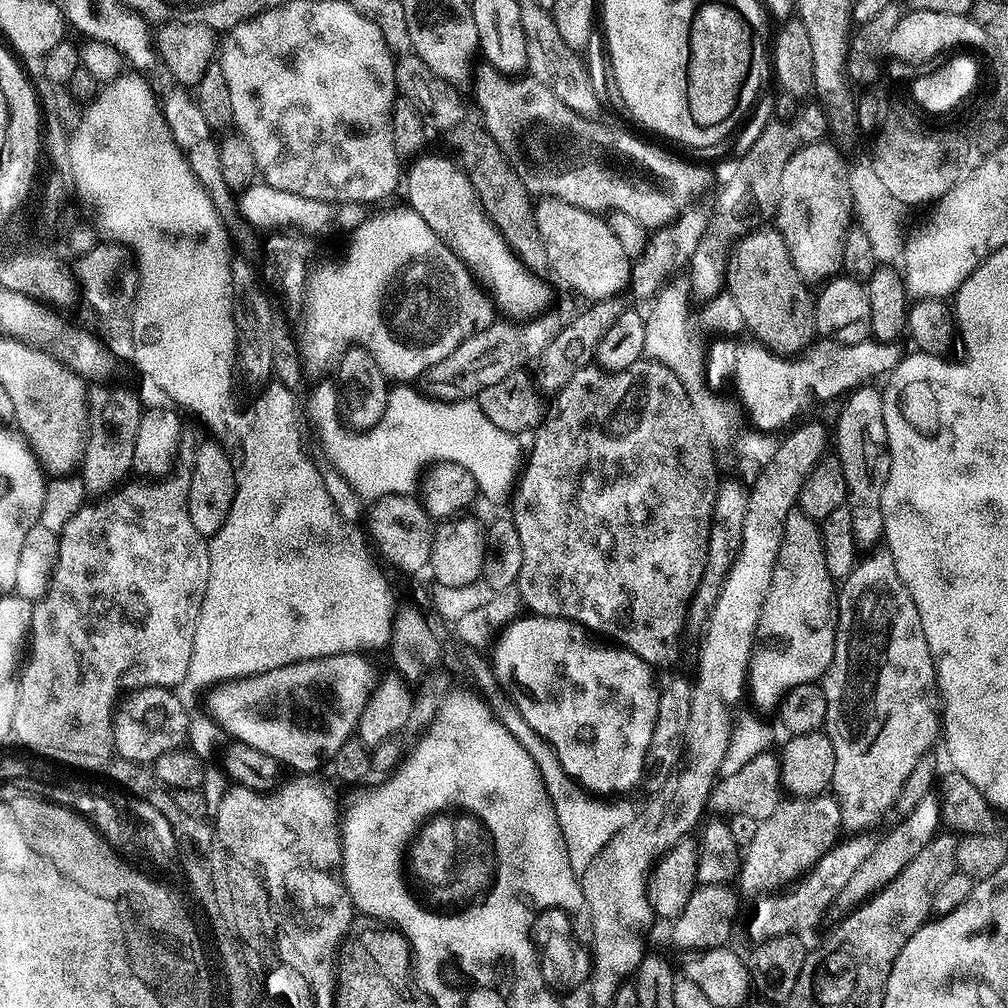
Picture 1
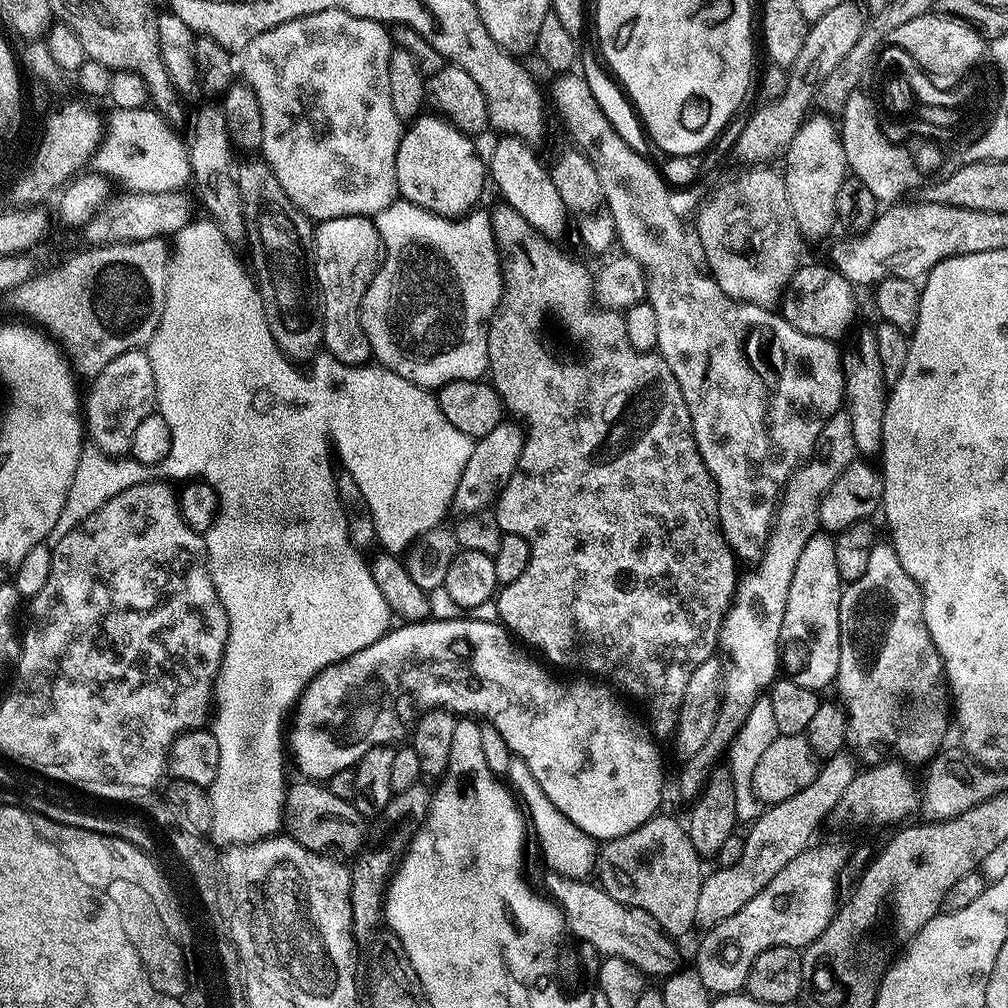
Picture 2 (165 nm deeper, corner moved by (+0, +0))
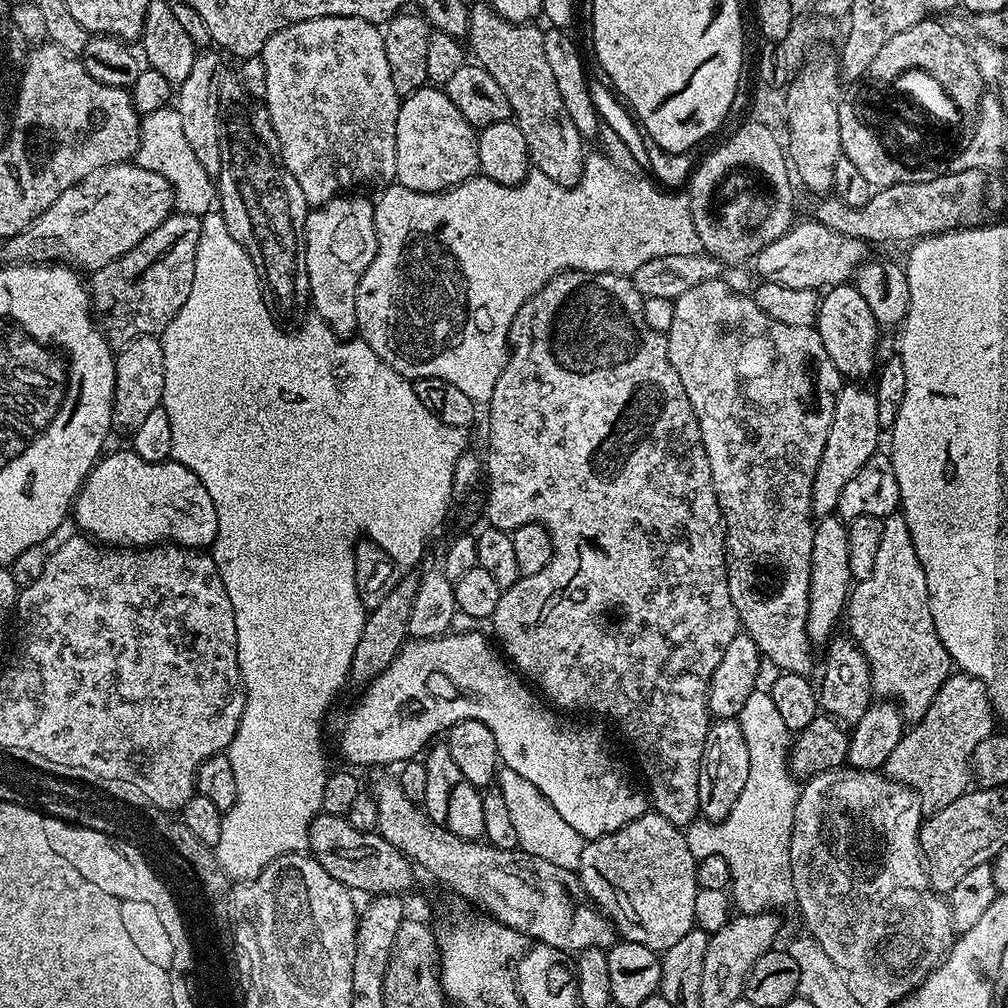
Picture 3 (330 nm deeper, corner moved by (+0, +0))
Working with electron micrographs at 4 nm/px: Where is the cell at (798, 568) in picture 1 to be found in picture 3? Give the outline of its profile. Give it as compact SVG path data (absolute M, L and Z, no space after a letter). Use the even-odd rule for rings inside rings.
M821 516L814 524L814 546L810 554L810 594L808 595L808 639L813 645L827 645L837 631L836 623L841 623L846 612L848 597L854 587L854 581L850 574L850 538L848 537L848 525L839 516Z

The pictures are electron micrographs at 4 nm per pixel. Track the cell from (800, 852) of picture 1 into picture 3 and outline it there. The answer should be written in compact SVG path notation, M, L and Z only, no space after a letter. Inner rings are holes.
M953 671L952 675L946 678L944 685L940 687L930 710L921 720L915 721L905 731L898 746L894 746L890 758L886 758L882 771L890 779L916 789L920 805L923 806L925 813L931 814L942 810L946 806L950 806L950 802L954 802L962 793L969 791L972 755L983 740L987 740L989 736L993 735L992 720L994 724L992 703L988 701L988 692L985 690L983 682L968 675L967 672Z

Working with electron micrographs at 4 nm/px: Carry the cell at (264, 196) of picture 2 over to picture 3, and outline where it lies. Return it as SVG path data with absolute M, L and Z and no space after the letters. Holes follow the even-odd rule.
M232 82L232 85L223 89L220 106L223 115L226 119L222 124L222 135L220 137L220 149L222 150L222 166L220 167L220 175L218 177L218 212L224 217L226 222L226 230L230 230L230 234L234 234L234 242L238 242L238 246L242 246L246 250L246 254L250 254L250 262L254 262L254 270L260 279L260 287L264 290L264 295L267 299L269 309L281 321L296 320L300 322L309 315L310 312L310 297L312 294L312 287L310 286L310 278L306 274L306 246L304 245L304 223L310 211L310 205L306 202L306 198L302 194L302 186L298 186L298 182L294 182L294 178L286 169L283 163L278 162L280 154L280 143L272 129L270 122L270 114L263 103L257 102L253 97L249 96L247 92L243 91L239 83Z

